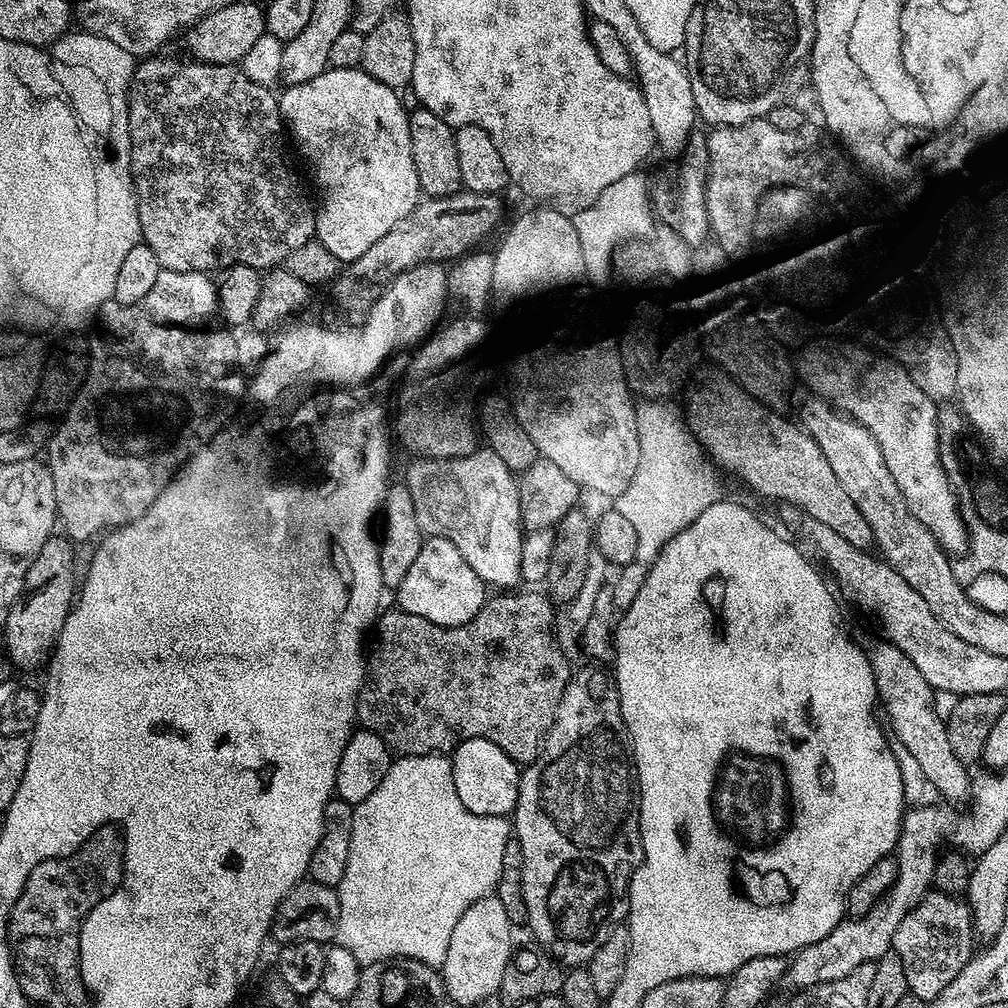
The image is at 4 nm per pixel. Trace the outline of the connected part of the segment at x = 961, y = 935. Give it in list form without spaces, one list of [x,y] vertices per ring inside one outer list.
[[[932,890],[909,910],[906,918],[902,918],[892,939],[891,951],[902,958],[909,993],[927,1002],[942,994],[942,990],[958,978],[962,966],[972,959],[975,944],[978,944],[978,937],[967,903],[945,892]]]

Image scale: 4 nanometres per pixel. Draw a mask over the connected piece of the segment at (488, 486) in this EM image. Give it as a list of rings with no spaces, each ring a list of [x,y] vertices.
[[[480,446],[473,450],[469,456],[453,456],[451,458],[416,458],[412,465],[408,468],[408,477],[406,483],[410,490],[410,496],[414,498],[414,508],[416,517],[420,523],[421,533],[441,536],[450,542],[454,542],[454,546],[458,550],[458,554],[462,554],[462,558],[466,558],[466,562],[470,566],[470,570],[474,570],[474,574],[478,574],[478,578],[484,581],[485,585],[496,587],[496,590],[512,590],[517,587],[516,583],[521,583],[520,563],[522,562],[522,546],[524,545],[525,531],[522,527],[522,509],[520,507],[520,490],[518,487],[517,477],[506,466],[506,462],[502,462],[502,458],[498,458],[498,454],[494,454],[487,446]]]

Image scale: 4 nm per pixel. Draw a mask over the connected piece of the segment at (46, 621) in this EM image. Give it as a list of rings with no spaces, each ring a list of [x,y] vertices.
[[[54,534],[46,542],[42,542],[42,550],[34,558],[24,575],[24,583],[29,589],[19,600],[12,603],[6,622],[2,626],[2,643],[8,651],[13,669],[40,668],[47,665],[52,649],[56,647],[58,634],[62,634],[62,626],[72,611],[74,597],[78,592],[78,572],[72,569],[72,548],[63,535]]]

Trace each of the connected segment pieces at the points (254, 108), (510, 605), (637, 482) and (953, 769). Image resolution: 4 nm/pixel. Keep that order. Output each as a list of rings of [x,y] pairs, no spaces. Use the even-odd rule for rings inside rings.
[[[157,54],[141,59],[132,69],[132,79],[128,82],[128,129],[130,130],[130,166],[132,167],[132,181],[136,191],[136,205],[138,206],[138,222],[140,223],[140,235],[142,242],[154,250],[154,255],[158,257],[161,269],[165,272],[178,270],[179,272],[207,272],[209,274],[219,273],[221,270],[241,264],[250,266],[257,270],[272,270],[277,266],[283,265],[290,253],[298,250],[298,246],[306,246],[316,235],[316,213],[317,209],[308,201],[308,196],[304,193],[304,184],[300,181],[298,173],[292,169],[292,164],[288,161],[288,148],[284,145],[284,136],[286,140],[286,125],[283,116],[280,115],[280,101],[277,93],[272,88],[258,86],[258,82],[250,82],[241,68],[234,64],[207,64],[204,60],[195,58],[183,58],[184,60],[171,60],[165,54]]]
[[[543,591],[520,592],[511,594],[496,594],[496,597],[485,599],[484,604],[470,618],[470,622],[458,626],[442,626],[430,622],[426,618],[418,618],[418,614],[404,612],[398,606],[381,611],[375,625],[376,645],[371,645],[370,655],[366,660],[364,669],[364,681],[360,687],[360,693],[356,699],[356,720],[359,727],[373,732],[388,745],[393,753],[400,756],[435,756],[437,754],[451,753],[457,744],[470,738],[486,738],[498,745],[505,754],[518,766],[533,764],[540,753],[540,746],[544,743],[544,735],[548,727],[554,722],[554,714],[558,710],[558,702],[562,702],[562,694],[566,690],[568,681],[571,680],[573,669],[568,668],[569,659],[564,656],[553,632],[554,604]]]
[[[668,398],[645,399],[636,404],[638,470],[630,486],[614,500],[614,510],[634,525],[638,537],[635,563],[641,566],[654,563],[674,534],[686,530],[722,496],[719,482],[708,473],[702,450],[688,430],[681,405],[671,402]]]
[[[880,638],[873,648],[867,649],[868,661],[874,674],[876,695],[882,705],[882,712],[888,715],[887,727],[892,727],[891,735],[895,743],[901,744],[915,757],[919,767],[925,774],[931,791],[941,792],[943,799],[948,802],[967,801],[969,799],[973,777],[968,777],[969,769],[958,758],[954,758],[954,750],[950,750],[948,725],[942,712],[936,709],[937,693],[922,678],[918,666],[898,650],[888,639]]]

